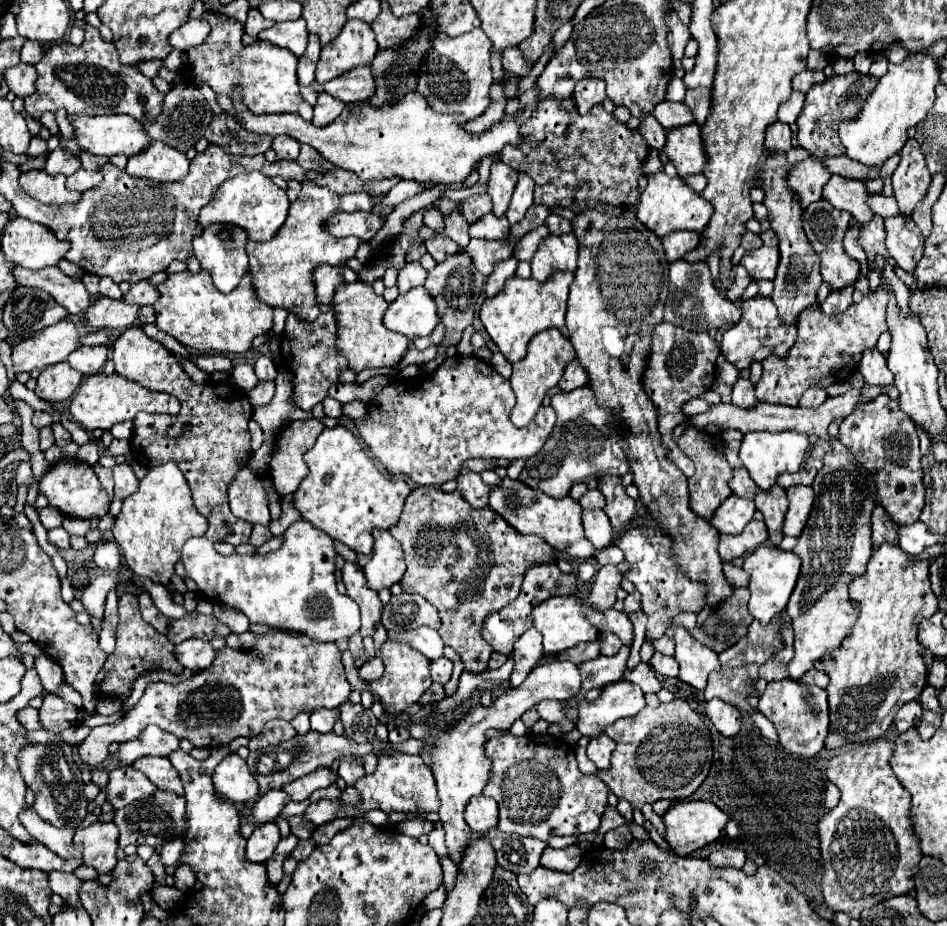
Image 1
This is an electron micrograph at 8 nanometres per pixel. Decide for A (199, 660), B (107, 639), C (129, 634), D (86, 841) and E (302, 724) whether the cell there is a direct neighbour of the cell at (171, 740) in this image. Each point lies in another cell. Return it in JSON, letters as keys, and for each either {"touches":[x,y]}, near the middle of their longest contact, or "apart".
{"A":"apart","B":"apart","C":"apart","D":"apart","E":"apart"}

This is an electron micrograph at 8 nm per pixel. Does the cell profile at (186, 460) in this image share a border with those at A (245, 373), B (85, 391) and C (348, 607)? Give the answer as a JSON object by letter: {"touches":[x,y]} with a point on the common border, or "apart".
{"A":{"touches":[239,386]},"B":{"touches":[155,390]},"C":{"touches":[208,538]}}

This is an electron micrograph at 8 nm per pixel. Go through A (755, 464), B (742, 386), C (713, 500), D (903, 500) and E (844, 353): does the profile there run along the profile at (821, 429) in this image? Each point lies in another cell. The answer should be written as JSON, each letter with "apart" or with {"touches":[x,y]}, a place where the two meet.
{"A":{"touches":[778,430]},"B":{"touches":[744,407]},"C":{"touches":[696,428]},"D":{"touches":[852,412]},"E":{"touches":[778,404]}}

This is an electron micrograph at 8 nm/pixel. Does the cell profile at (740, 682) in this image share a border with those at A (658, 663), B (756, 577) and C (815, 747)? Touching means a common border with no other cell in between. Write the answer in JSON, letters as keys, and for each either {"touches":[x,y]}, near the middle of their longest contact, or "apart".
{"A":"apart","B":{"touches":[767,623]},"C":{"touches":[767,718]}}

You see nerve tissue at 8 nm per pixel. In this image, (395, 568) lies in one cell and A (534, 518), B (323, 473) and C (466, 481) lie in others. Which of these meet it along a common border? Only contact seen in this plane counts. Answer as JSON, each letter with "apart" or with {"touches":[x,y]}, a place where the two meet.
{"A":"apart","B":{"touches":[372,536]},"C":"apart"}

